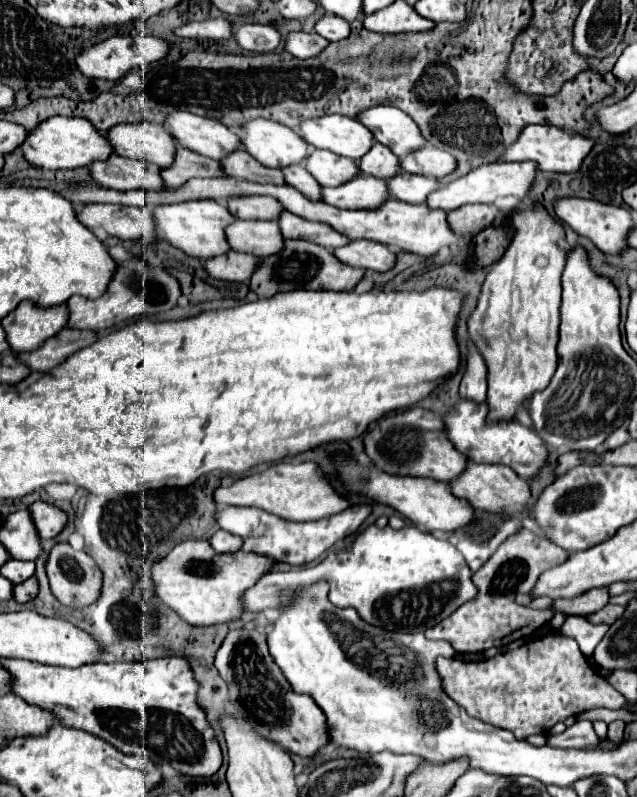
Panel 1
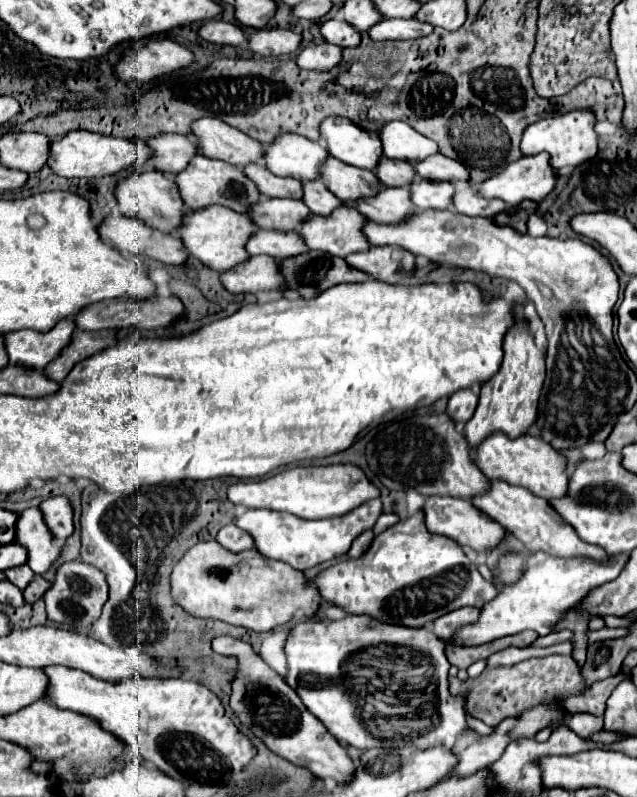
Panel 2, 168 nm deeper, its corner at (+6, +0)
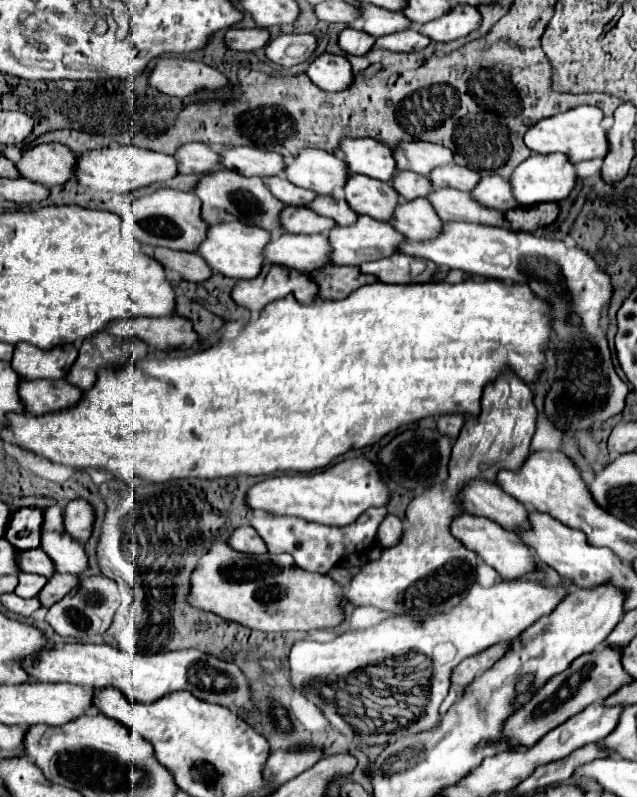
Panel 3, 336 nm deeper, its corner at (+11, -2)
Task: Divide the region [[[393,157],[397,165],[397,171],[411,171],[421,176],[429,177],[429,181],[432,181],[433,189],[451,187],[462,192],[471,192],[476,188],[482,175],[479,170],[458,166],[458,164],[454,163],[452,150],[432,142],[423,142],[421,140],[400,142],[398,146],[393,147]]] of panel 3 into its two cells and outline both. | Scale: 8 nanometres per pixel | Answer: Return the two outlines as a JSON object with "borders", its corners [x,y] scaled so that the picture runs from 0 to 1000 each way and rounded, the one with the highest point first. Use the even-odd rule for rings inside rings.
{"borders":[[[[661,176],[628,178],[617,184],[617,197],[623,215],[645,215],[669,222],[681,211],[713,203],[710,188],[692,181]]],[[[716,205],[689,208],[673,218],[680,237],[708,235],[725,241],[739,241],[755,225],[757,216]]]]}

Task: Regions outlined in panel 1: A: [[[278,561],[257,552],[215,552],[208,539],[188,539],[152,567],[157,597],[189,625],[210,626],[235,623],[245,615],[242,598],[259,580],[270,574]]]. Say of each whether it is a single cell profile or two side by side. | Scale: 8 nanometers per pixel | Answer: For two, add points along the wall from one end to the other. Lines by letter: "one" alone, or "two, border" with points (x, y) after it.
A: one

